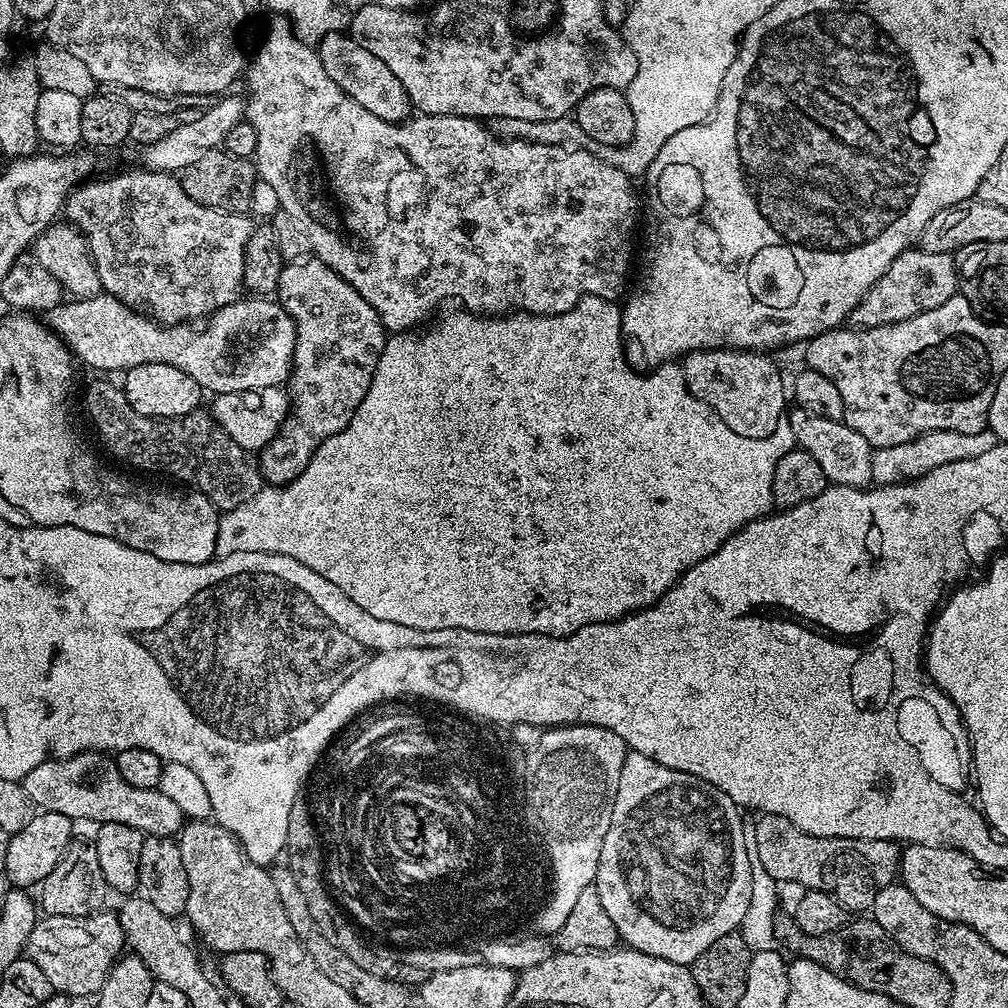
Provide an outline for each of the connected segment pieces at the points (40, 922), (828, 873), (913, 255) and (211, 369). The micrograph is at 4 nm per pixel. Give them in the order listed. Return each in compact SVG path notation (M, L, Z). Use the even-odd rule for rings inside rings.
M108 911L91 912L90 915L82 918L44 916L37 919L34 930L30 930L30 938L26 949L27 959L32 960L34 966L38 966L38 970L42 970L42 974L46 974L46 979L50 981L50 986L57 993L69 998L77 998L76 996L95 997L106 982L108 971L120 959L126 948L120 917L115 911Z
M764 814L756 820L755 863L765 876L777 882L802 882L814 892L829 892L849 913L869 911L878 894L897 879L901 845L894 840L863 840L806 834L778 814Z
M913 246L907 252L898 254L894 262L890 262L890 270L886 270L886 274L874 282L874 286L853 310L850 320L857 328L902 322L926 310L934 310L934 306L942 306L942 302L957 295L957 292L958 264L953 253L930 254L919 246Z
M101 294L96 297L90 297L89 300L73 299L70 303L61 302L56 308L52 308L46 314L46 323L72 351L73 357L77 361L80 360L88 368L97 368L97 373L105 374L112 370L128 371L134 366L142 366L143 364L165 364L166 366L174 366L178 370L182 370L186 374L190 374L190 378L194 378L194 382L200 384L201 389L205 393L221 396L222 394L230 394L231 392L241 392L242 390L258 390L259 388L278 388L287 381L292 374L292 356L296 353L296 321L290 318L290 314L285 310L279 302L272 298L241 298L235 303L225 308L219 308L217 312L212 313L203 322L192 323L185 322L183 324L161 324L152 319L151 315L145 314L143 311L128 307L118 298Z

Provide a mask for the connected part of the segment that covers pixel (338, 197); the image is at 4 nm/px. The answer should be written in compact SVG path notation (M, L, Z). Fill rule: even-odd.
M276 22L280 24L272 24L264 32L264 41L260 44L260 49L256 52L256 57L251 57L250 63L246 68L246 77L248 76L248 88L252 93L246 96L246 123L254 126L254 134L258 134L258 146L256 147L256 155L254 163L259 179L265 180L274 186L274 191L278 194L278 202L282 211L290 214L302 224L303 229L310 234L310 242L312 243L312 251L315 259L321 260L326 266L330 266L344 279L350 282L350 286L354 286L354 290L358 290L358 294L364 300L367 307L376 311L379 323L384 323L389 333L404 334L415 324L423 325L428 315L439 306L443 300L461 300L463 307L467 311L477 314L487 314L490 316L499 316L501 314L531 314L534 316L557 316L563 312L568 312L577 304L579 300L586 296L601 296L603 300L619 301L625 295L628 284L628 271L633 271L634 260L632 264L632 239L636 236L636 219L639 218L640 212L642 216L642 204L636 201L636 192L632 189L634 184L633 177L628 176L622 169L617 168L611 159L603 160L600 156L595 156L592 152L587 152L584 148L568 148L564 144L540 144L537 140L529 140L527 138L516 138L520 140L503 140L500 136L495 136L488 128L483 128L479 119L470 116L426 116L417 115L415 118L409 118L399 124L391 124L382 118L378 118L378 114L370 114L370 110L366 110L366 106L358 106L358 102L354 102L354 98L350 98L342 90L342 86L338 86L338 82L334 82L334 78L330 78L330 74L326 74L326 66L322 66L319 51L311 44L303 44L295 32L292 30L291 24L287 22Z

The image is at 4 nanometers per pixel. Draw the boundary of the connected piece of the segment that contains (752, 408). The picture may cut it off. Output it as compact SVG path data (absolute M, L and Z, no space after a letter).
M703 348L690 352L683 357L684 376L682 382L694 398L706 402L718 414L720 423L730 426L734 434L742 434L742 438L766 438L774 434L780 420L785 419L784 392L786 396L786 380L780 377L780 368L771 360L771 355L760 350L741 350L738 348Z

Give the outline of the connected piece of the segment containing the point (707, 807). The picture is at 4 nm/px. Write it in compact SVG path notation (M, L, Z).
M629 751L627 758L622 762L622 778L618 778L618 794L614 798L610 830L606 830L606 838L602 842L602 854L594 881L598 898L602 898L602 907L606 909L606 914L610 914L610 922L614 922L617 937L627 947L638 950L642 954L650 954L654 958L666 958L666 962L691 966L698 958L698 954L702 954L702 950L710 950L710 946L714 946L718 938L739 929L742 918L746 914L746 906L750 906L753 875L754 860L746 850L742 812L731 798L722 794L722 790L702 782L696 776L670 770L654 762L654 758L646 758L646 754Z

